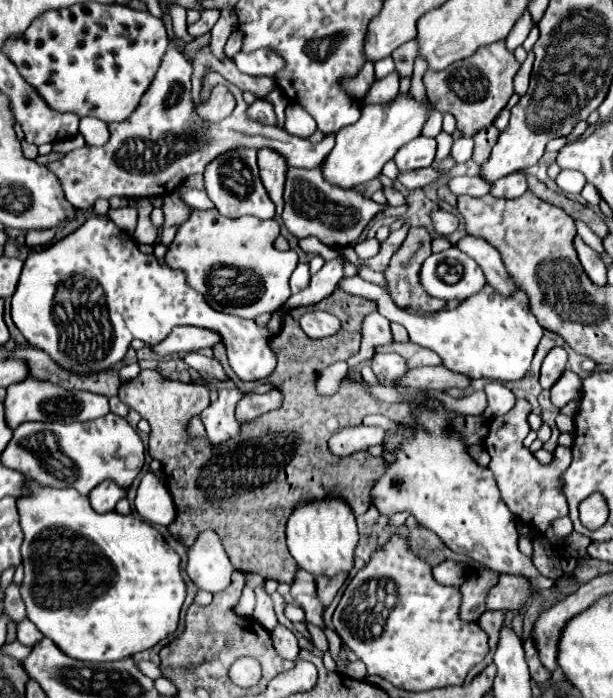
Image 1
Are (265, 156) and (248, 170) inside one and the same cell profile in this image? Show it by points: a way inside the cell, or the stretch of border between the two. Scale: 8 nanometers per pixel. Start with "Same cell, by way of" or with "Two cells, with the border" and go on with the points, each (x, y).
Two cells, with the border (257, 152), (259, 176), (261, 182), (264, 184), (265, 190), (268, 192), (269, 198), (274, 202), (274, 205), (276, 206), (276, 213)

